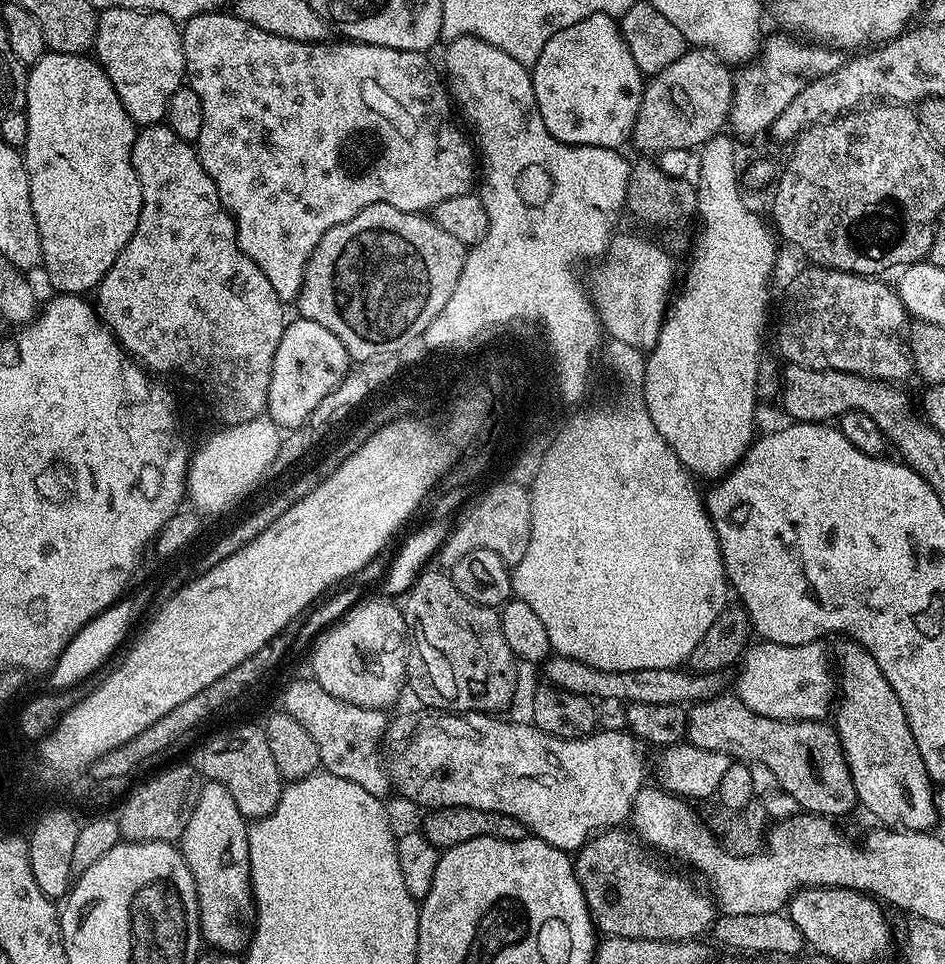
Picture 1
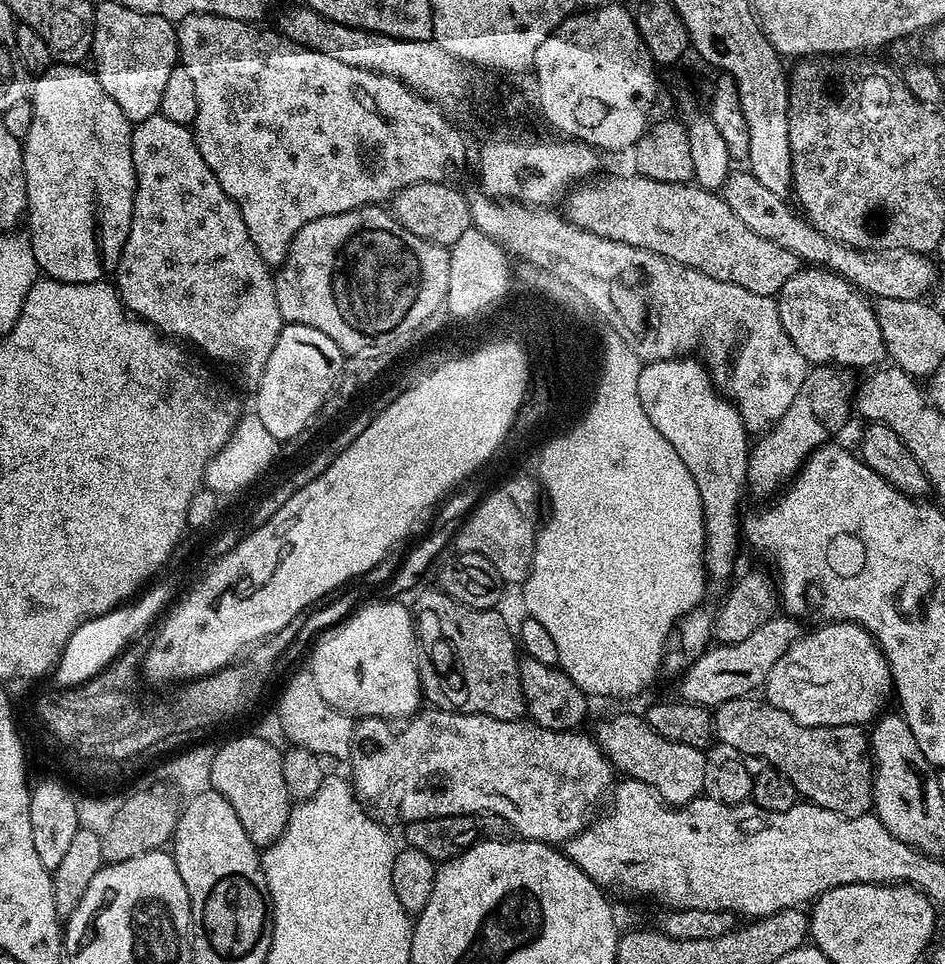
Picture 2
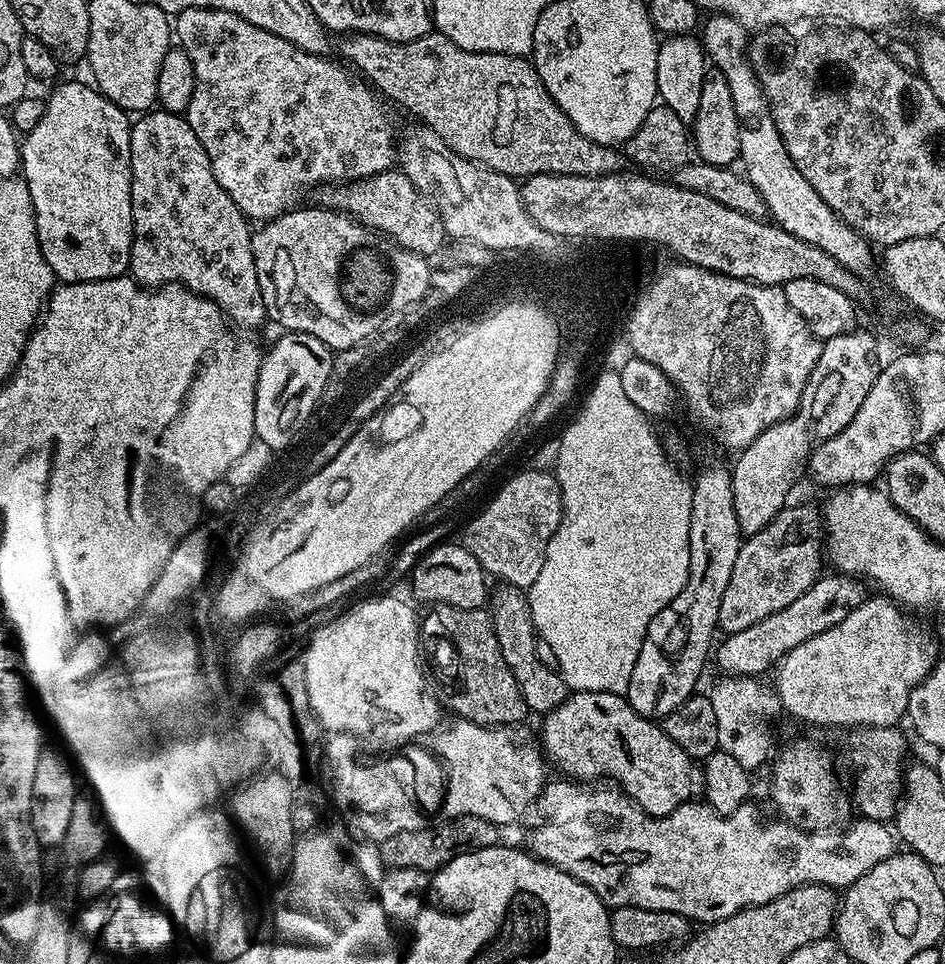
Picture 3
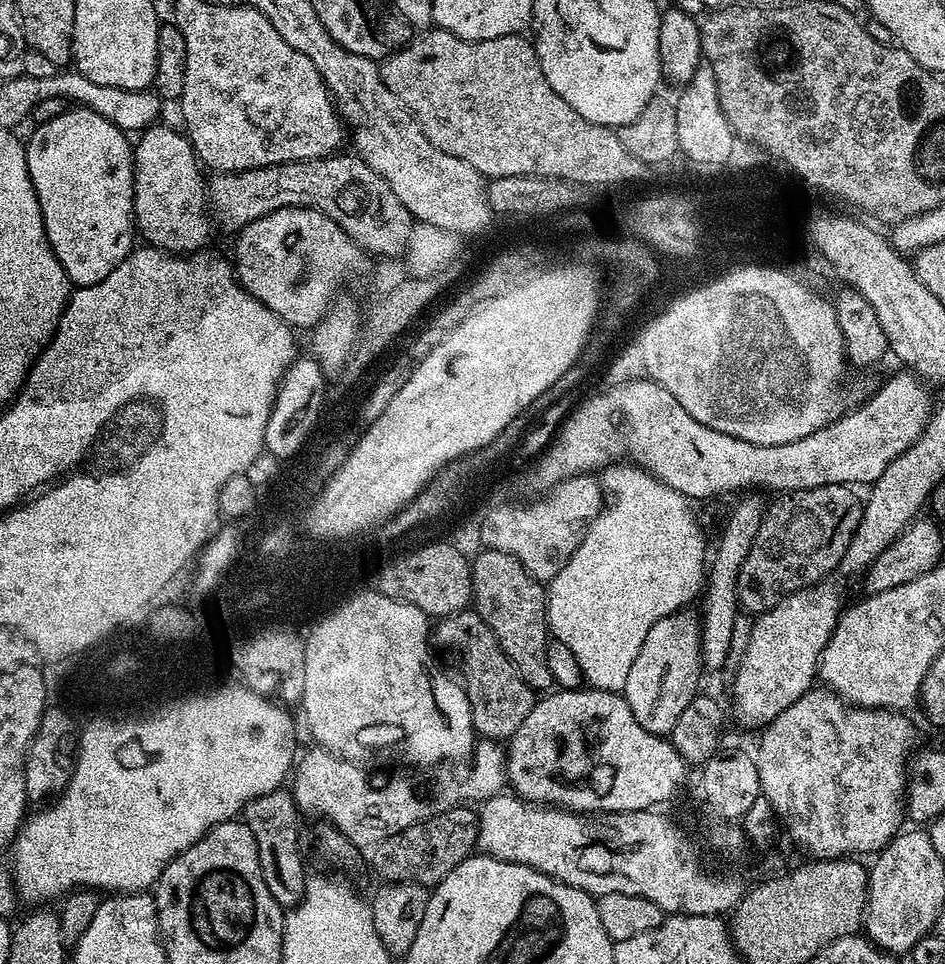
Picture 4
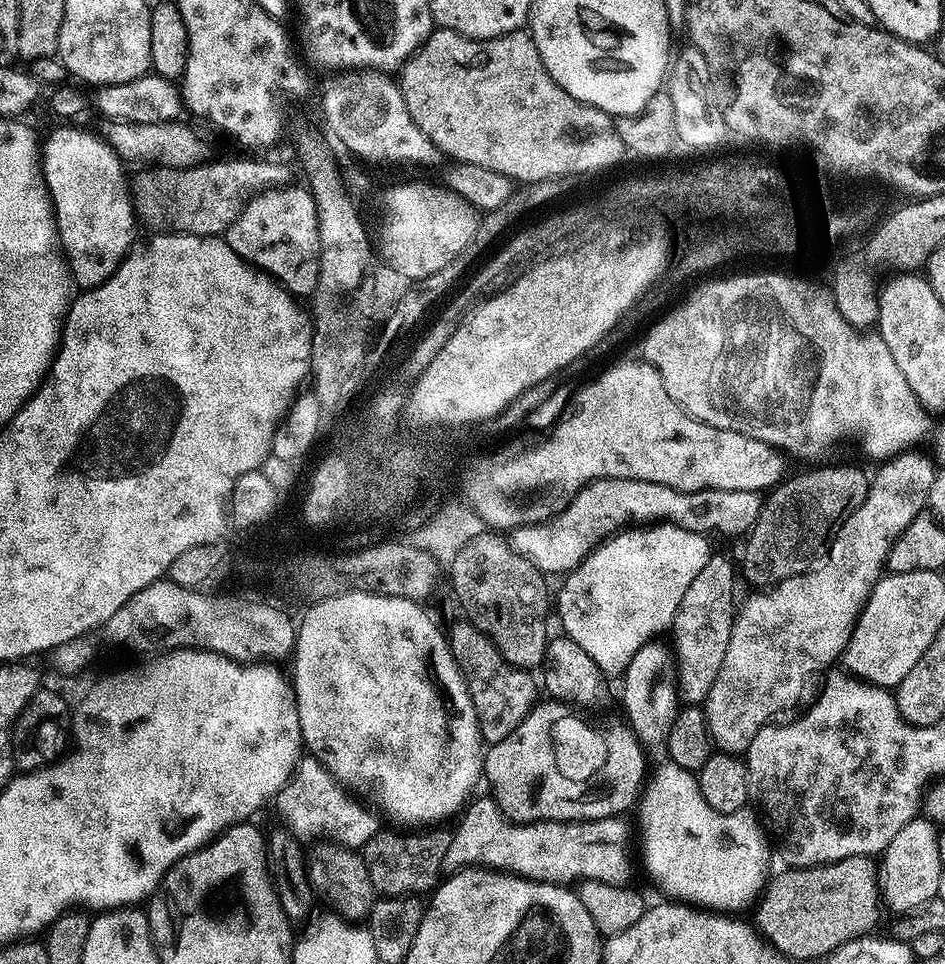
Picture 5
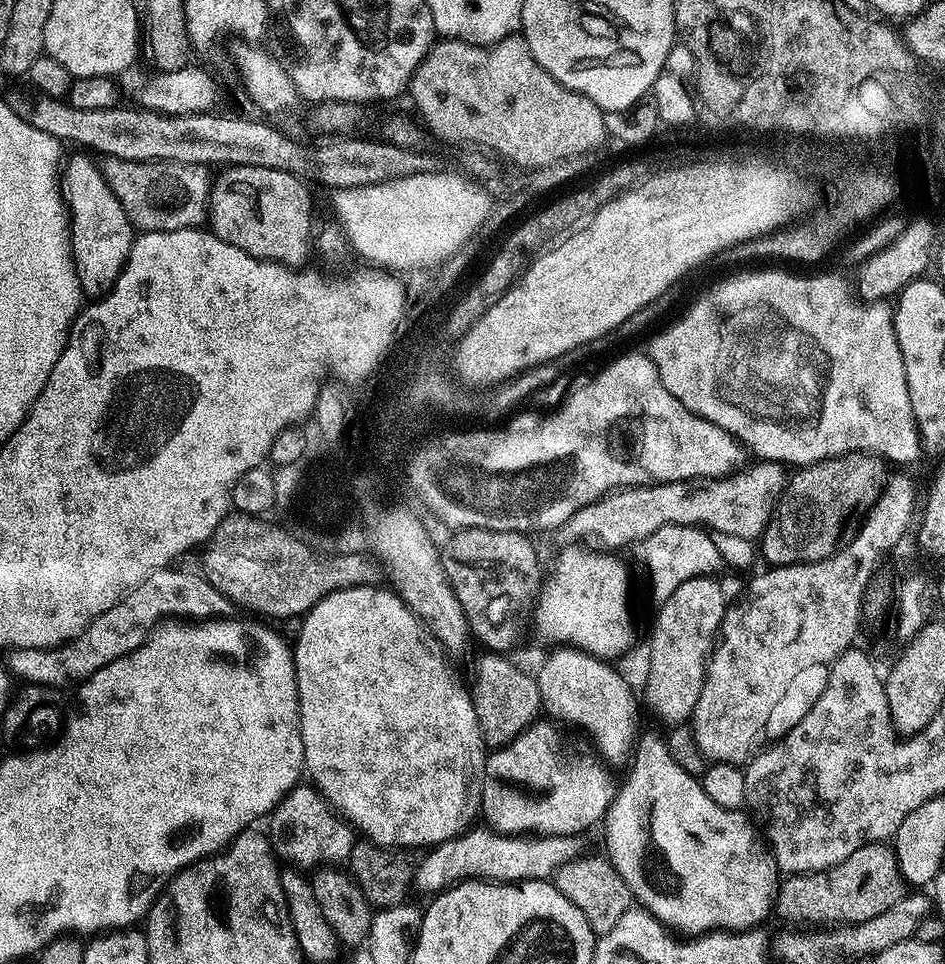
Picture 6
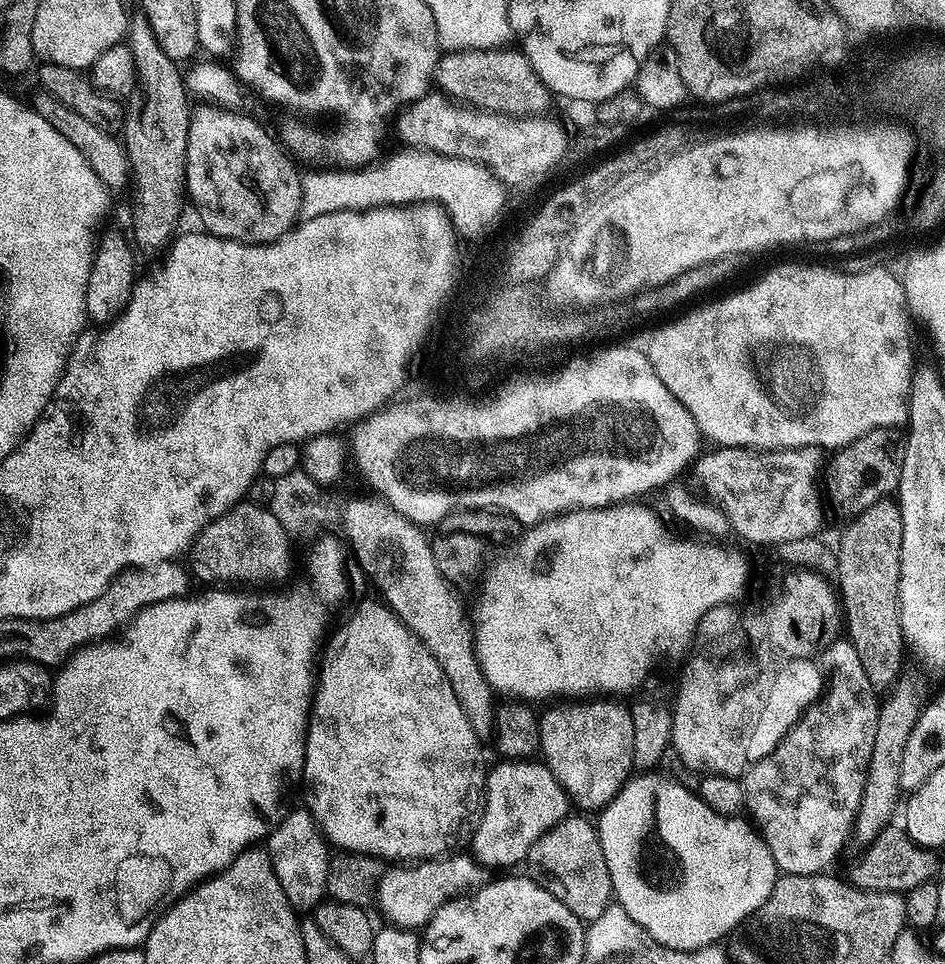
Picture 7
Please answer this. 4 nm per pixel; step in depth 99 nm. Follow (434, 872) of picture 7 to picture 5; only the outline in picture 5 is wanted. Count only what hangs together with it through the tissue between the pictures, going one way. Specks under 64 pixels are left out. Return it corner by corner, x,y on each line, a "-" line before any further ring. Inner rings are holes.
476,798
463,809
459,820
444,859
443,867
449,873
479,866
543,884
568,886
573,883
571,880
601,880
621,886
629,883
632,864
628,861
628,828
623,819
539,820
536,824
513,824
504,819
495,800

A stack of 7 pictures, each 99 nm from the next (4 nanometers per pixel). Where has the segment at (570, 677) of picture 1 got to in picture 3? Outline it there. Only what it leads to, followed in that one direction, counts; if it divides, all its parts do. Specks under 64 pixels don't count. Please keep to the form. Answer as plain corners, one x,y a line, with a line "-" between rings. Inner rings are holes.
843,574
821,575
790,606
762,618
762,622
754,622
741,632
728,634
719,641
714,652
714,664
721,668
724,674
732,676
763,677
768,667
775,665
787,652
794,650
794,646
802,646
810,638
822,634
822,630
830,630
830,626
838,626
850,610
862,606
869,599
863,579
-
721,643
721,644
720,644
-
720,648
720,649
719,649

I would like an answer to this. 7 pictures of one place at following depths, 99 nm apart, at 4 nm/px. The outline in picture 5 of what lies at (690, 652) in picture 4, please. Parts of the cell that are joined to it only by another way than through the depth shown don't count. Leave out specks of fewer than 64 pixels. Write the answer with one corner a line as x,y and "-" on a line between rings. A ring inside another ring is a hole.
660,642
642,646
642,650
638,650
634,658
630,658
630,666
626,666
622,674
623,680
627,727
631,728
641,748
649,753
663,753
678,711
677,673
673,653
667,647
664,649

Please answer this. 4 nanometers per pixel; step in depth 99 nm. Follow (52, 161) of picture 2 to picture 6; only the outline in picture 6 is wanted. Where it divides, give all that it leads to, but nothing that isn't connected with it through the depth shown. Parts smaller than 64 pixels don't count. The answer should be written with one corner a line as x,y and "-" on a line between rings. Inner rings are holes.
88,154
67,157
62,168
62,191
68,206
72,230
72,257
78,274
80,291
85,297
99,298
110,292
128,264
134,229
122,210
122,202
114,198
114,190
104,178
101,167

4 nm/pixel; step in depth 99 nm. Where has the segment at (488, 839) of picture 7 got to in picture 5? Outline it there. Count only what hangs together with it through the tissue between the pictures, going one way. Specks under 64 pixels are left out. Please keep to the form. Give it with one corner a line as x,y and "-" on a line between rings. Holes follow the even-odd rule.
548,702
552,704
537,703
532,713
526,717
518,726
518,730
514,730
514,734
510,734
510,738
502,738
502,742
491,745
484,754
484,775
483,779
488,780
488,784
492,787
490,792
491,799
495,800
496,807
500,813
504,815
504,819
511,820
513,824
536,824
539,820
559,820
567,822
570,820
607,820
609,818
619,817
620,812
624,812
628,807
637,803
638,797
642,791
642,785
646,780
646,768
644,772
644,756
645,749
641,748
639,740
631,728
623,723
612,724
608,729
595,728
592,724
587,724
580,716
572,716
573,709
564,702

